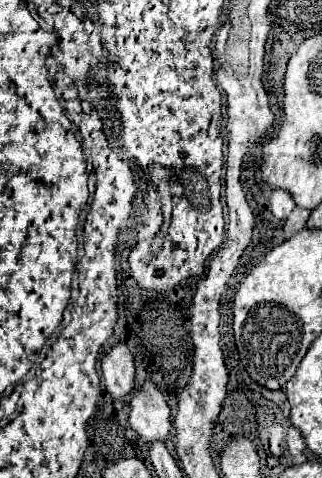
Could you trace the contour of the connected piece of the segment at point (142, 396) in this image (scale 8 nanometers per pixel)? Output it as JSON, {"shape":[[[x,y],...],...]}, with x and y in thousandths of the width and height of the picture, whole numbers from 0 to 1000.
{"shape":[[[450,795],[401,841],[401,887],[450,921],[512,921],[531,900],[531,858],[494,812]]]}

